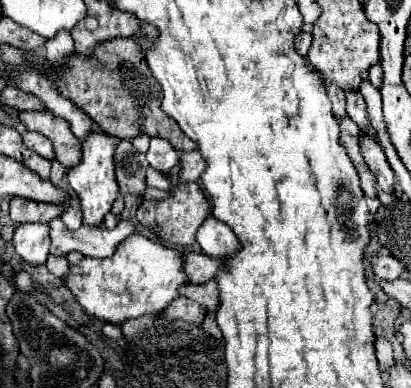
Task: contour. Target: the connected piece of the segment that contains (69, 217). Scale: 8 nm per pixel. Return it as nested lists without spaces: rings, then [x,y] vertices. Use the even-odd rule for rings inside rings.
[[[72,196],[68,200],[68,208],[62,212],[60,220],[70,228],[70,230],[78,230],[84,222],[82,222],[82,210],[80,210],[80,202],[76,196]]]

